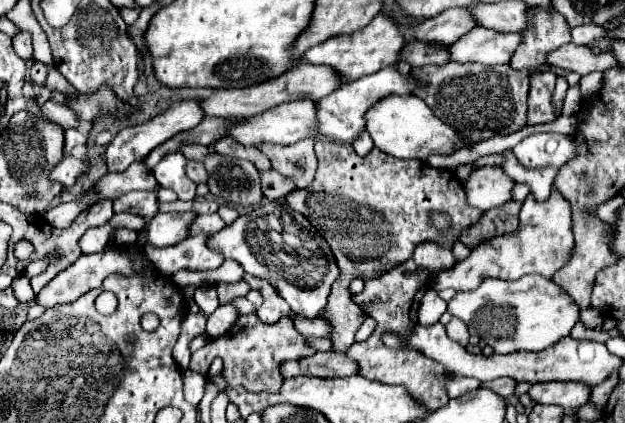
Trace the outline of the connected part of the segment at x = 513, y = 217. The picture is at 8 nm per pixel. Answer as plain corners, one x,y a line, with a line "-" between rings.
509,201
501,207
495,207
487,213
483,213
483,217
473,227
469,227
461,233
459,241
463,245
467,245
469,249
473,249
491,237
515,231
519,225
519,219
517,219
519,209
521,209
521,205
517,201

